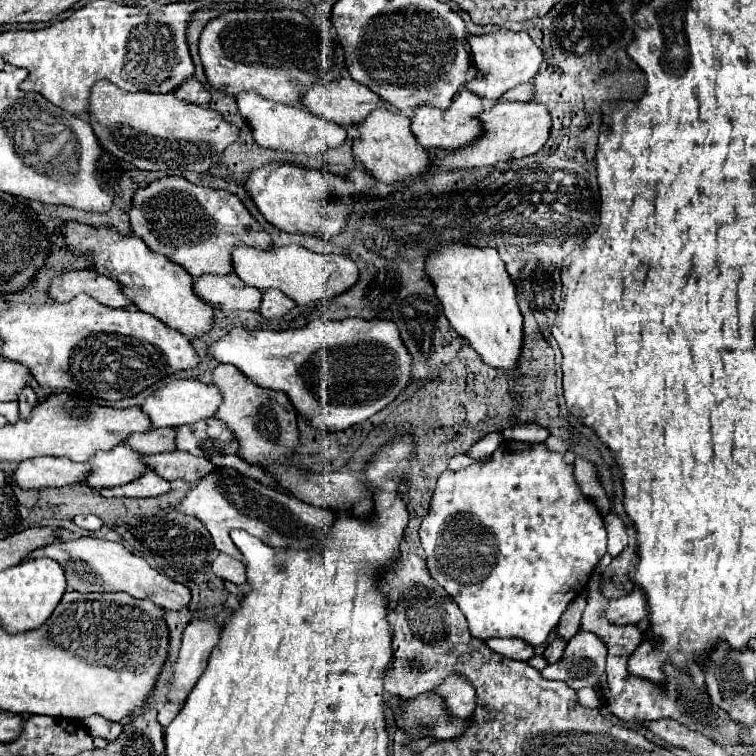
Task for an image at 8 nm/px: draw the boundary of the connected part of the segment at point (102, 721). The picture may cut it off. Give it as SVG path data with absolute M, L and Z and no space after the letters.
M90 716L90 718L82 720L82 724L86 726L86 730L92 736L102 736L106 740L114 740L122 732L122 724L114 724L110 720L106 720L104 716Z

